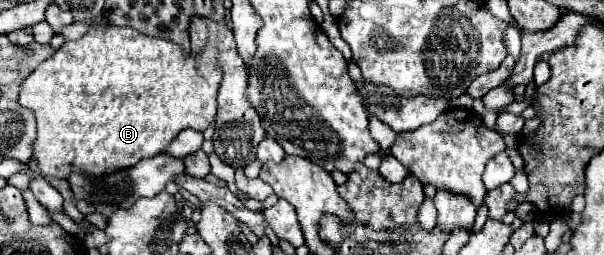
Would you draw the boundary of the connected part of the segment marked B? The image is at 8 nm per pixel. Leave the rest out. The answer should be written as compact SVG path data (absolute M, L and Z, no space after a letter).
M108 25L106 33L86 33L78 41L66 41L50 59L34 69L20 89L18 103L32 109L38 123L34 159L42 175L68 179L72 171L106 175L128 169L144 157L154 157L186 127L204 131L216 119L216 95L222 81L218 49L206 43L196 55L182 51L170 39L150 37L132 27Z

